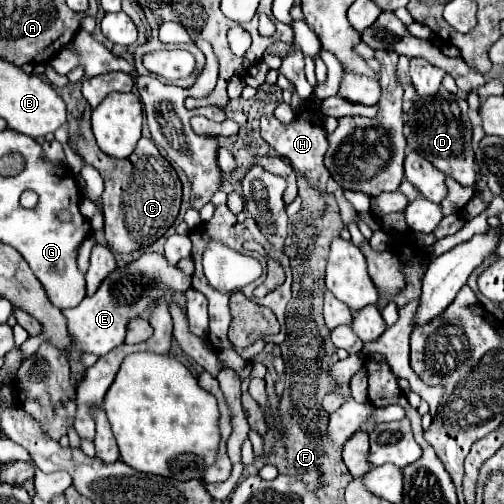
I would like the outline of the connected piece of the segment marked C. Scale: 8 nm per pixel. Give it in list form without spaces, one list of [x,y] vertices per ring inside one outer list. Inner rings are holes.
[[[82,122],[82,134],[78,140],[74,140],[74,146],[82,154],[82,158],[90,162],[104,178],[104,194],[102,194],[104,234],[108,246],[114,252],[128,254],[144,246],[150,246],[174,224],[180,208],[182,186],[176,176],[176,170],[158,152],[158,148],[152,144],[150,138],[140,138],[132,156],[118,160],[104,154],[98,148],[90,124]]]

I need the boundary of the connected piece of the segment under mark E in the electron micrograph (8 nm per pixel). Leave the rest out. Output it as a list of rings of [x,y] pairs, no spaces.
[[[146,248],[138,260],[118,266],[114,272],[110,272],[92,296],[86,296],[78,306],[62,312],[68,320],[68,332],[74,338],[74,346],[84,354],[104,356],[124,342],[126,328],[132,318],[146,316],[152,304],[156,304],[160,298],[174,292],[186,292],[188,288],[190,276],[172,266],[160,252]]]

